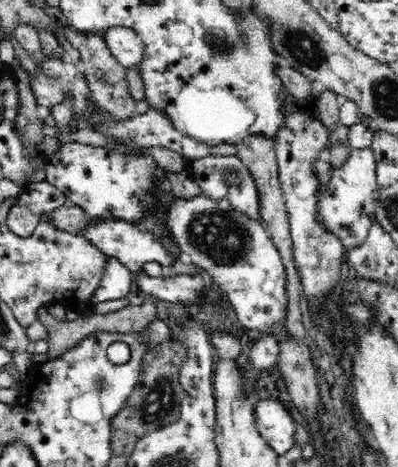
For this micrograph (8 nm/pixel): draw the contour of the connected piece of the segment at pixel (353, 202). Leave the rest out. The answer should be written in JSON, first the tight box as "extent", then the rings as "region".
{"extent":[313,147,379,251],"region":[[[371,147],[354,149],[349,153],[348,159],[339,167],[330,171],[330,179],[328,185],[321,192],[320,199],[316,203],[316,212],[313,215],[315,221],[328,232],[333,235],[340,245],[344,246],[344,251],[354,249],[358,245],[362,245],[364,239],[368,237],[371,223],[376,220],[376,206],[379,203],[377,194],[376,181],[376,158]]]}

